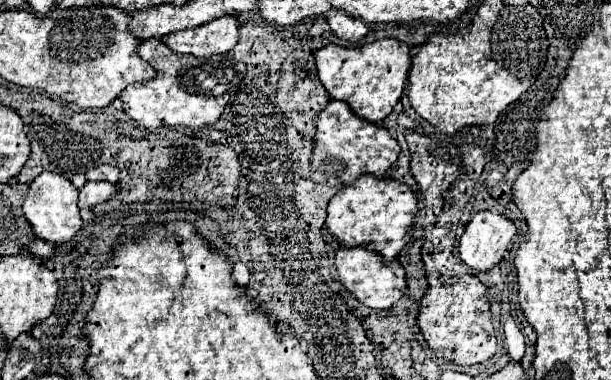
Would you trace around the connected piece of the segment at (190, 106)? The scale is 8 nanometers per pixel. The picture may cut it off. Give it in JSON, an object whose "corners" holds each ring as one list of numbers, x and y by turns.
{"corners":[[157,39,143,41,139,45,139,55,157,69,157,77,145,85,127,87,119,95,119,99,123,101,123,111,151,131,159,127,175,127,175,125,183,125,193,131,199,131,215,123,221,117,225,105,229,103,229,97,237,93,247,73,245,63,235,61,231,53,209,57,209,59,179,55]]}

